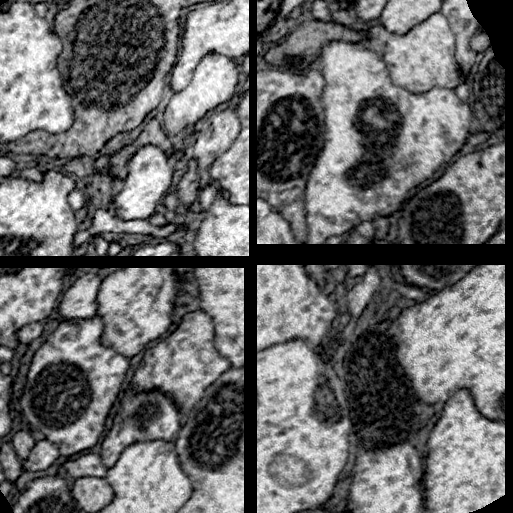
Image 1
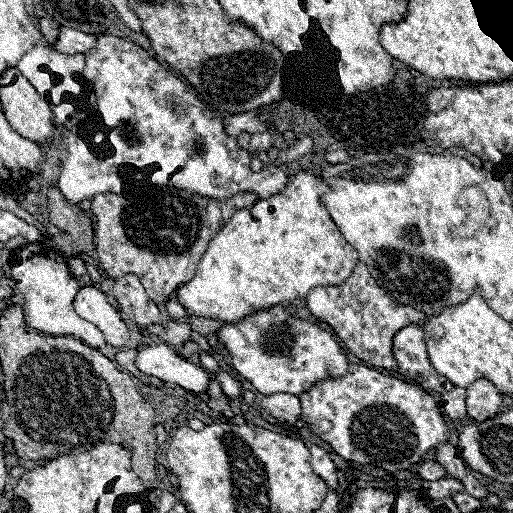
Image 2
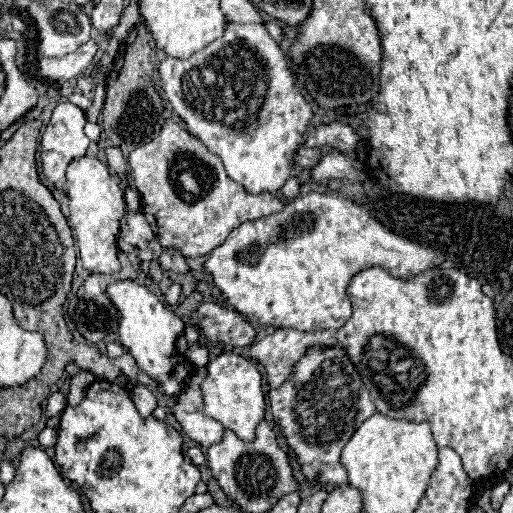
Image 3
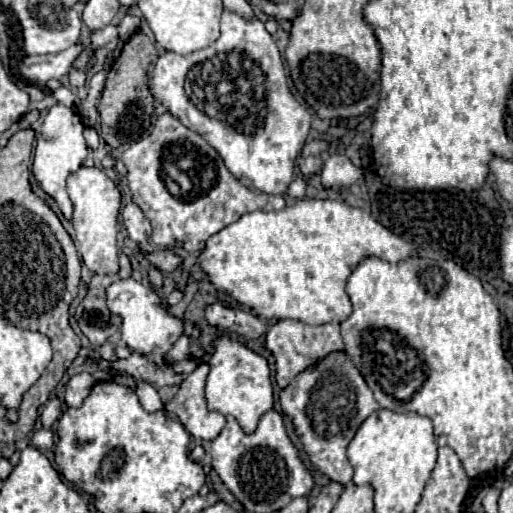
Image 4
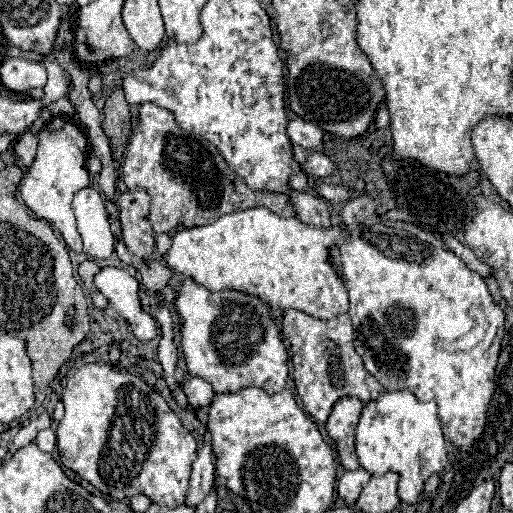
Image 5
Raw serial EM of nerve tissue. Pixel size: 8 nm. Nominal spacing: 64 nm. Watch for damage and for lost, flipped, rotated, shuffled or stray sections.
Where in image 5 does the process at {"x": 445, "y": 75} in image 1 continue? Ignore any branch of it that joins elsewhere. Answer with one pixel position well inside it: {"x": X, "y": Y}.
{"x": 181, "y": 4}

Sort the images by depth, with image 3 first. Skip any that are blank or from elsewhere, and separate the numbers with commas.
3, 4, 1, 2, 5

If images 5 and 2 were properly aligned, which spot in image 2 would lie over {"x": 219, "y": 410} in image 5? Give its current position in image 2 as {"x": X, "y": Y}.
{"x": 306, "y": 407}

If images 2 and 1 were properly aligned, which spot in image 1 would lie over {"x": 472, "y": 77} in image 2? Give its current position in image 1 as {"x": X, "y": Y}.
{"x": 430, "y": 478}

